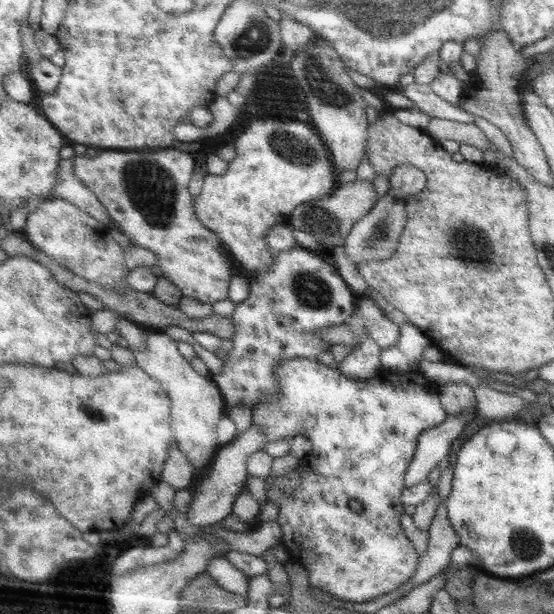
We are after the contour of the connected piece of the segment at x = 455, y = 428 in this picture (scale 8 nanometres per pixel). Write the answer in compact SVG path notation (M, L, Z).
M471 407L460 415L448 414L439 426L425 429L418 436L414 457L404 476L405 487L422 483L440 461L449 460L448 451L452 442L464 431L476 413L476 407Z

